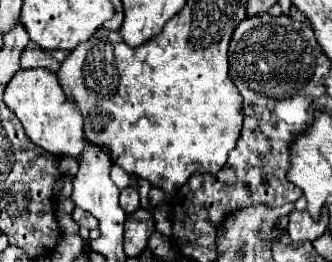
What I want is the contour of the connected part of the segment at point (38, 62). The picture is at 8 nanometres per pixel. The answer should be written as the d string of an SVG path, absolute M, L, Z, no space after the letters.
M29 42L21 54L21 68L47 68L51 72L57 72L59 66L61 64L47 50L41 50L35 42Z

